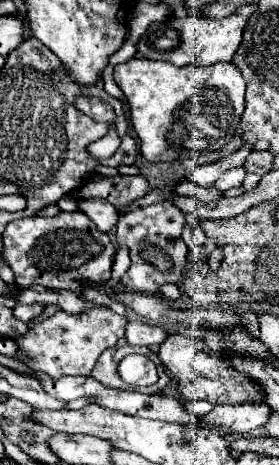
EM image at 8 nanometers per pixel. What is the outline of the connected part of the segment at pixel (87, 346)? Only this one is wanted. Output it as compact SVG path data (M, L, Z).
M104 308L104 310L88 310L76 318L68 318L68 314L54 314L38 324L34 324L28 334L24 338L18 338L18 346L20 350L30 358L26 362L28 368L32 370L40 370L44 374L52 374L52 378L60 378L60 376L68 376L68 374L78 374L78 376L90 376L98 356L106 350L106 348L112 348L116 346L116 342L124 336L124 326L126 326L126 320L120 318L118 314L114 314L110 308Z

